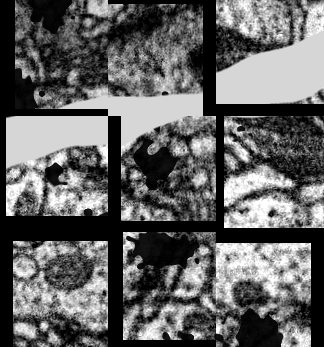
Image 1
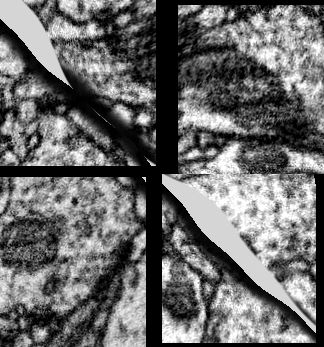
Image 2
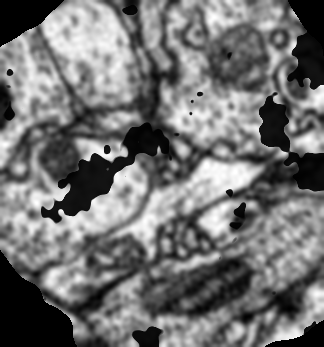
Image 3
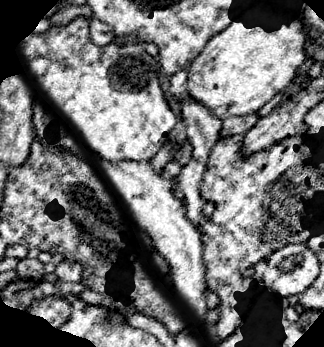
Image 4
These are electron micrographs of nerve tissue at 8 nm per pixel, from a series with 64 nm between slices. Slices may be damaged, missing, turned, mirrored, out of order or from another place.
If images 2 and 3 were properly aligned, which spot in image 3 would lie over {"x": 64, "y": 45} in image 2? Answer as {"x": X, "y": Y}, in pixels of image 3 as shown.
{"x": 311, "y": 254}

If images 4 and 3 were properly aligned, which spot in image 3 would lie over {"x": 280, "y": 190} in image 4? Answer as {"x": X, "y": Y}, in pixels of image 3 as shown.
{"x": 227, "y": 69}

